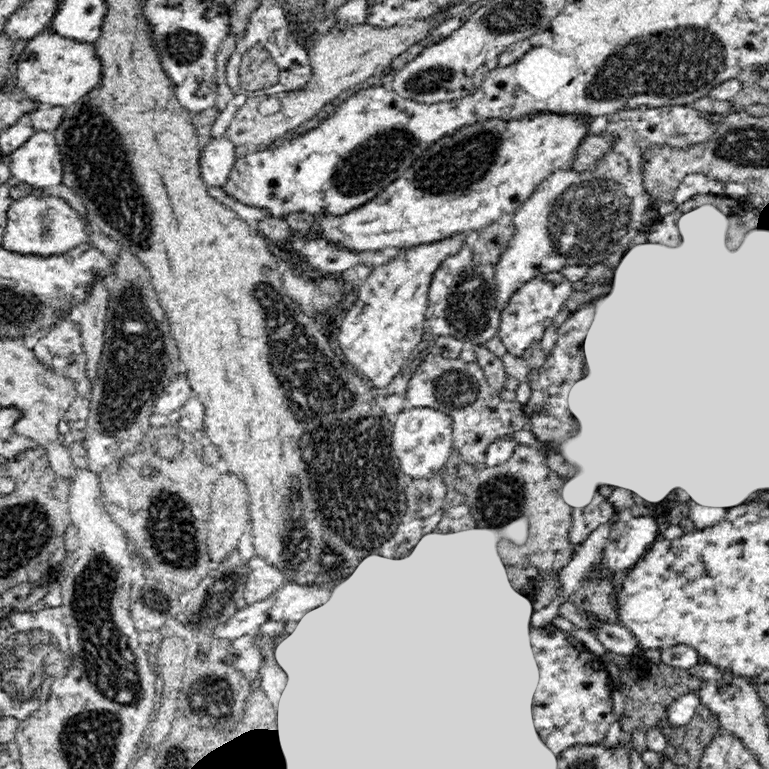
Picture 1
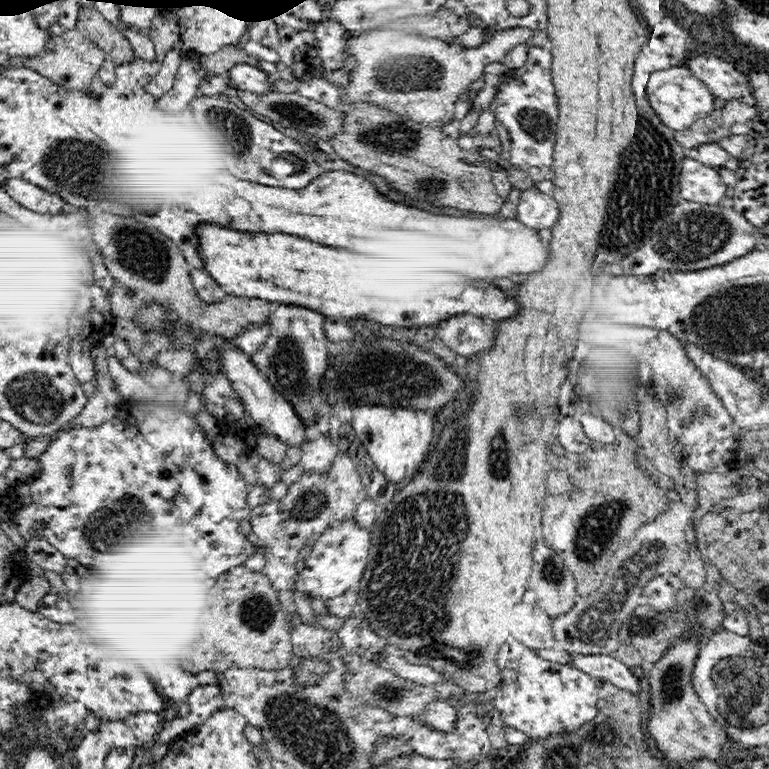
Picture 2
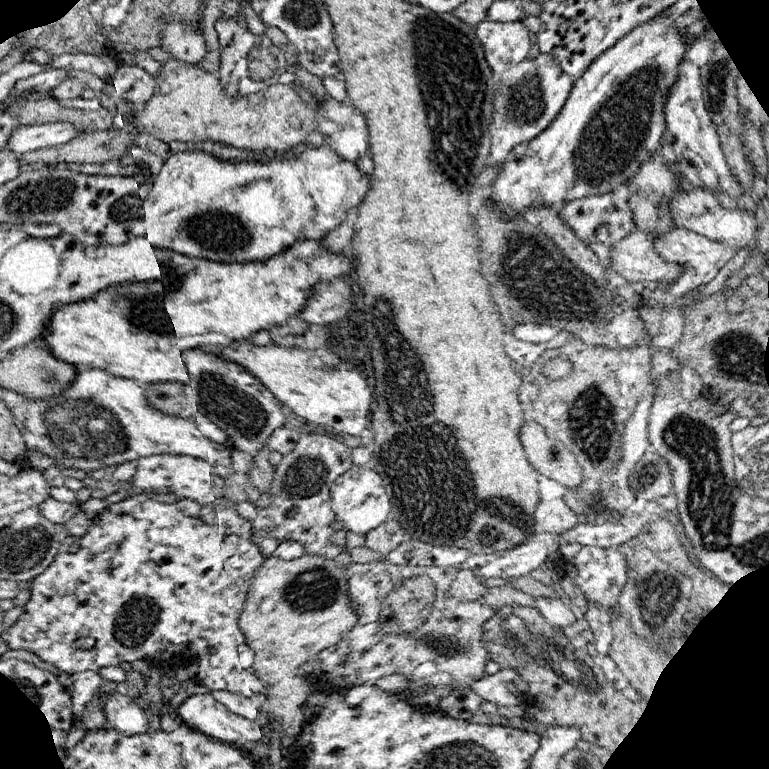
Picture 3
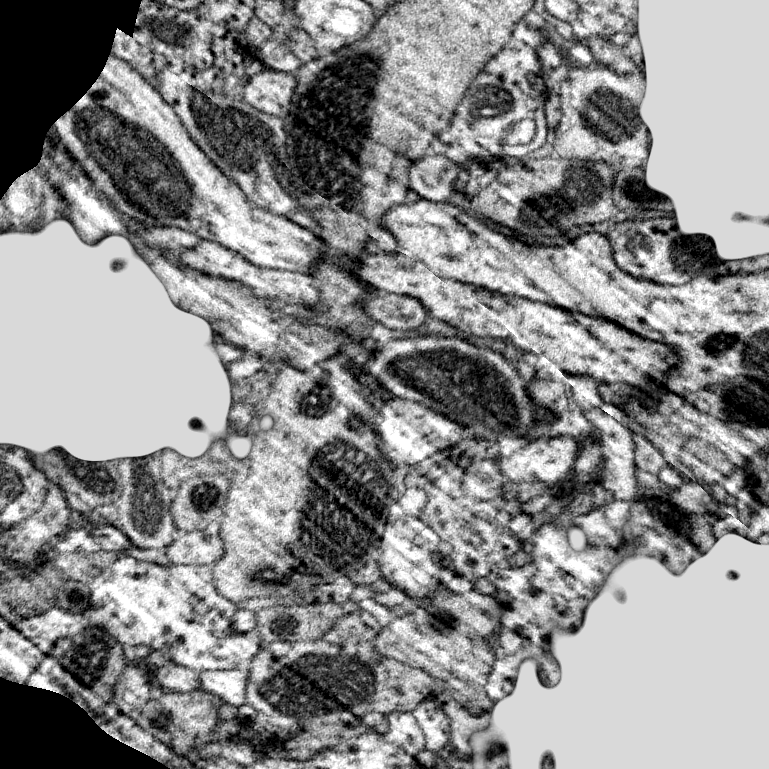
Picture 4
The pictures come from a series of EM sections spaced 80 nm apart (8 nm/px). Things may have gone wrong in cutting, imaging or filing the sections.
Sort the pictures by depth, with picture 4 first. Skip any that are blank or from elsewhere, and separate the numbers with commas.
4, 2, 3, 1

